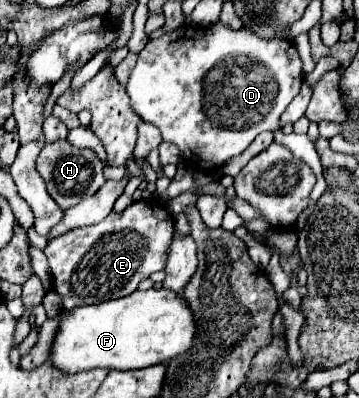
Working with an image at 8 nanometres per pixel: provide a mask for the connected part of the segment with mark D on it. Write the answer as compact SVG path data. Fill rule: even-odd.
M220 22L208 28L184 24L146 44L126 90L134 112L144 122L158 126L162 140L176 144L186 164L198 170L214 170L232 156L242 154L260 132L278 132L278 120L300 92L302 78L302 60L290 40L262 40L250 30L230 30Z

